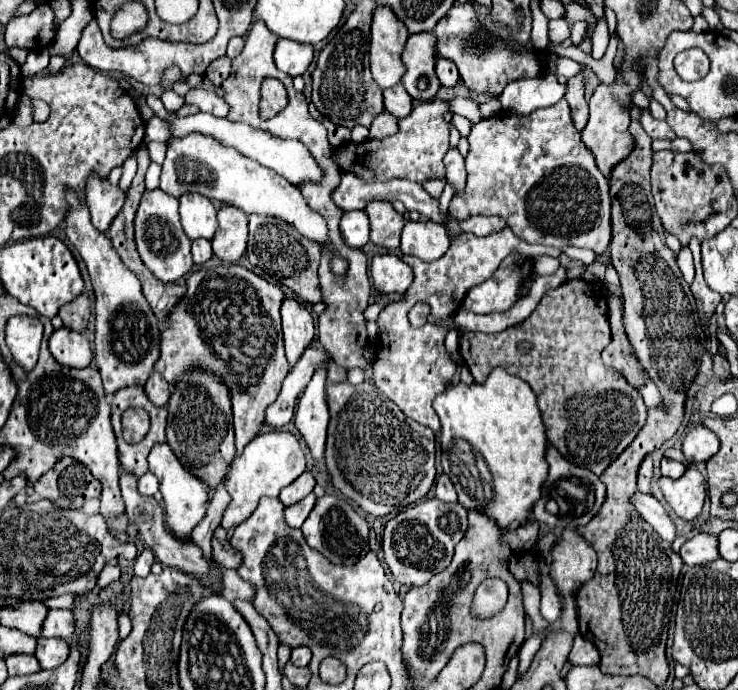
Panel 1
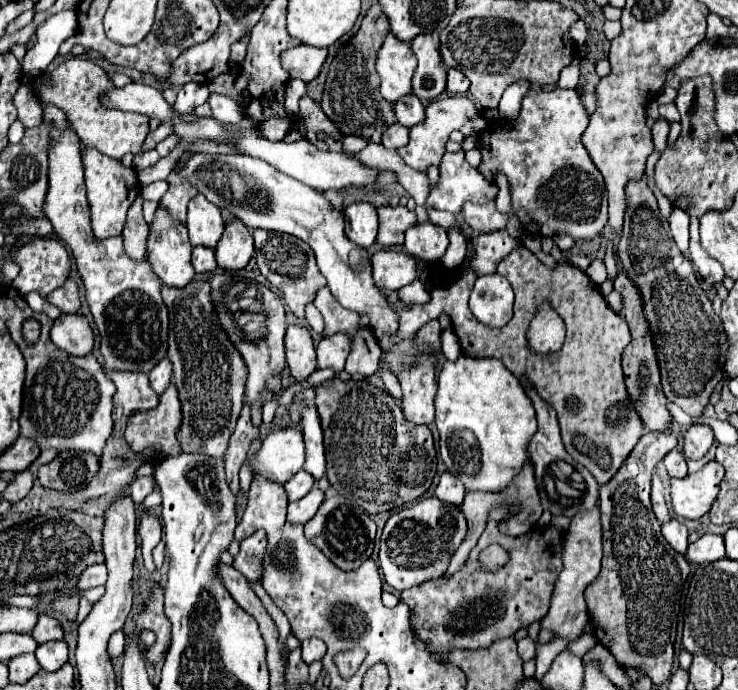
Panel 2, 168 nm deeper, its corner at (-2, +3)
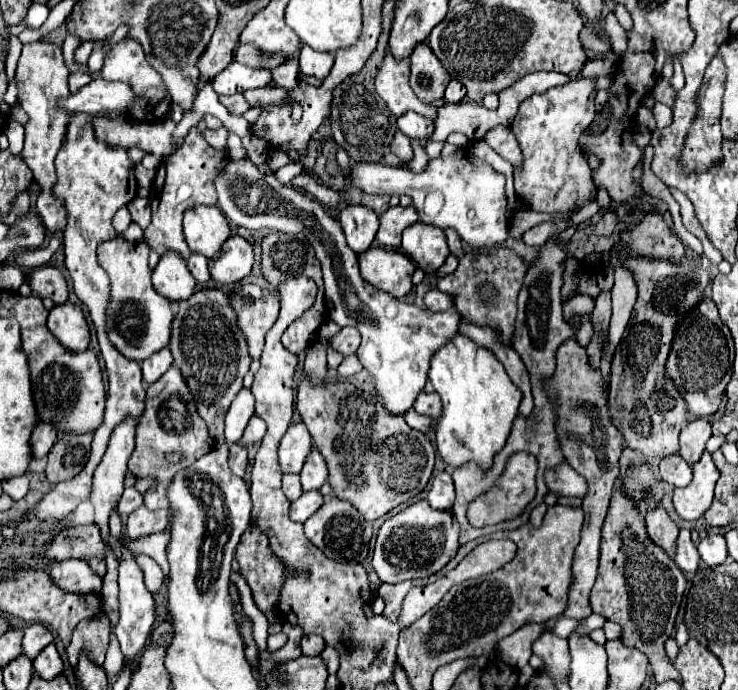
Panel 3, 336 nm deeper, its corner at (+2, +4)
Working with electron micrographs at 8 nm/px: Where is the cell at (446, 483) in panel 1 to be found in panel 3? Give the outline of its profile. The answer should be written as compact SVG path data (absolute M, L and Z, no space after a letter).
M447 471L437 473L437 477L433 479L433 485L429 489L429 503L433 509L445 509L449 511L453 507L455 501L455 487L453 487L453 479Z

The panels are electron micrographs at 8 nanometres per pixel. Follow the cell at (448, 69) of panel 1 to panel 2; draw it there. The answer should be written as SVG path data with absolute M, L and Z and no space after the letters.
M449 70L447 74L447 90L451 94L465 94L469 90L469 80L461 70Z

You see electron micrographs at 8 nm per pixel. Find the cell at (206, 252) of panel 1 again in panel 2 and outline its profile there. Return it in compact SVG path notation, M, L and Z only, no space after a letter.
M195 246L193 248L193 268L195 272L199 274L205 274L205 272L213 272L217 268L217 262L215 262L215 252L205 248L205 246Z

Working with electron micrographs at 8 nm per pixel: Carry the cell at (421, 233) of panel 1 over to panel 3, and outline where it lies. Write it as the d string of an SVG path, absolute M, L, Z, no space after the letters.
M415 223L403 231L403 251L427 275L435 273L449 255L445 233L439 227L425 223Z

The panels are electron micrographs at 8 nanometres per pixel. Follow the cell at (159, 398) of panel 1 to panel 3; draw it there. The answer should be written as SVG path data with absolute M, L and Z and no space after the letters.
M167 347L161 349L159 353L155 353L153 357L145 359L145 361L141 363L143 383L145 383L145 385L153 385L153 383L171 367L171 361L173 361L173 357L171 357L171 351L169 351Z

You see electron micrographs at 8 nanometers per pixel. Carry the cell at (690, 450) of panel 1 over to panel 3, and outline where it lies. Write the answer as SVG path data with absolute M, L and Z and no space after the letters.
M693 419L685 425L685 429L681 429L681 451L679 455L689 463L689 465L695 465L703 451L705 451L705 443L709 441L711 437L711 425L707 419Z

